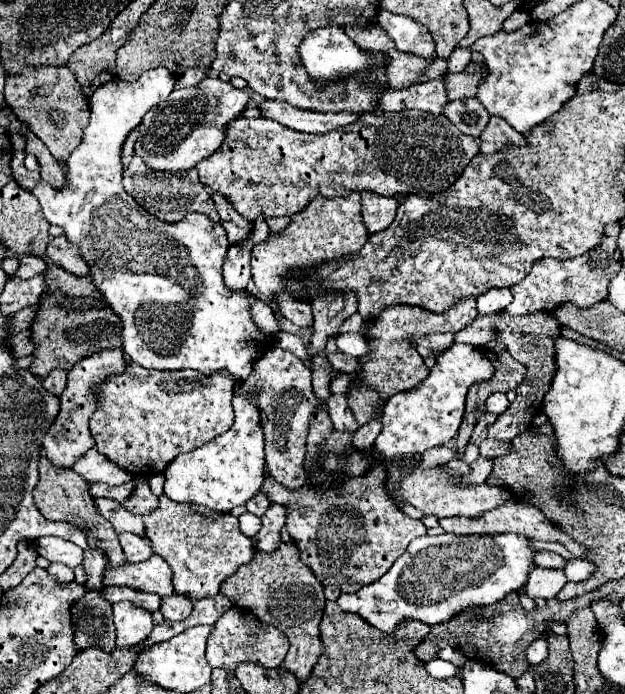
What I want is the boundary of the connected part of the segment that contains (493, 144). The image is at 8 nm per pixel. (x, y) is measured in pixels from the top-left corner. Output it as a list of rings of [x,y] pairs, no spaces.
[[[491,116],[487,128],[481,132],[481,154],[503,150],[507,144],[523,146],[525,140],[505,120],[497,116]]]

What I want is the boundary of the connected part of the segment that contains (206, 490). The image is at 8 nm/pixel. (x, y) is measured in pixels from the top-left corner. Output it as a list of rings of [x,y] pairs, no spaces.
[[[234,392],[232,406],[235,418],[233,426],[231,426],[227,432],[223,432],[221,436],[215,436],[209,444],[205,444],[205,446],[201,446],[201,448],[189,452],[189,454],[177,456],[177,458],[167,466],[167,470],[165,470],[165,494],[167,494],[171,500],[177,500],[177,502],[195,502],[195,504],[203,504],[203,506],[213,508],[213,510],[219,510],[219,512],[231,512],[231,510],[237,508],[237,506],[245,506],[245,502],[247,502],[249,498],[253,498],[253,496],[261,490],[261,484],[263,484],[263,480],[265,480],[265,434],[261,432],[261,410],[257,408],[257,394],[249,392],[249,394],[245,396],[245,394]]]

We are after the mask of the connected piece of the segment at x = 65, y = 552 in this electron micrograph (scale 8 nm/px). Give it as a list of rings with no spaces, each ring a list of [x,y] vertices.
[[[43,536],[41,540],[35,540],[35,550],[49,562],[61,562],[69,568],[77,568],[83,562],[83,550],[59,536]]]

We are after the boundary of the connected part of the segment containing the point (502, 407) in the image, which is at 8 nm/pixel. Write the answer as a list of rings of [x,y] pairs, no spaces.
[[[495,392],[487,398],[487,412],[493,412],[493,414],[503,414],[509,406],[509,400],[503,392]]]

